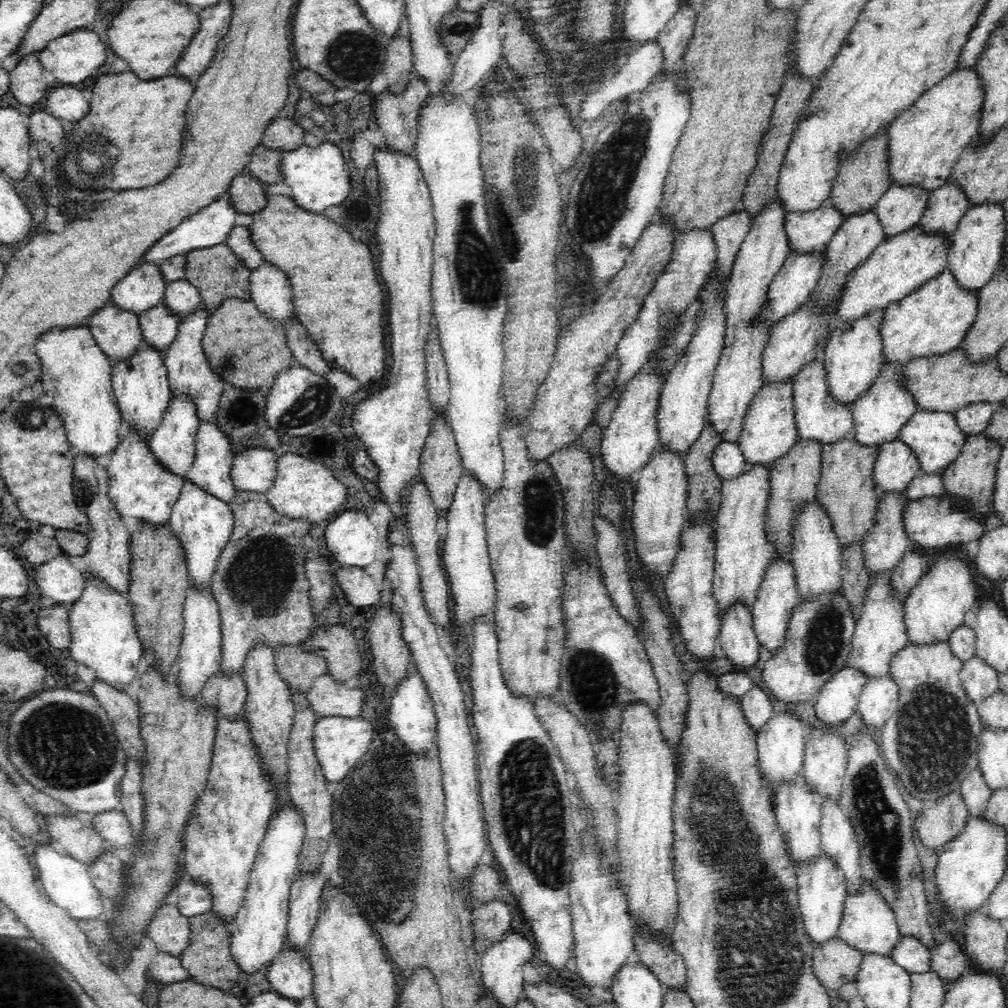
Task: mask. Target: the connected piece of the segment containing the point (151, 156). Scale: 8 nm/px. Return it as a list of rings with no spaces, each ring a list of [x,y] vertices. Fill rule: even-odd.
[[[130,70],[97,75],[88,112],[68,124],[71,131],[65,134],[65,153],[59,158],[59,167],[55,168],[62,182],[86,194],[141,189],[160,182],[179,159],[176,150],[180,148],[180,134],[184,134],[184,110],[192,96],[192,86],[184,80],[186,78],[174,75],[160,80],[136,80]],[[104,134],[112,134],[120,146]]]

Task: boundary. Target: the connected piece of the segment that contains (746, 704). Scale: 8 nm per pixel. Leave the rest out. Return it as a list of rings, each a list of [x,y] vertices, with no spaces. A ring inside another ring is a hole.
[[[753,684],[741,697],[742,709],[752,727],[758,732],[765,720],[773,714],[772,691],[764,686]]]

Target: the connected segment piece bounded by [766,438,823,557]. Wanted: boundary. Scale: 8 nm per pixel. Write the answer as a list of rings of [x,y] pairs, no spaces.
[[[798,439],[788,451],[780,455],[774,462],[771,462],[770,470],[770,502],[768,502],[768,535],[774,541],[778,554],[789,554],[791,536],[789,530],[789,516],[796,503],[800,501],[811,501],[815,498],[817,486],[821,477],[823,444],[818,439]]]

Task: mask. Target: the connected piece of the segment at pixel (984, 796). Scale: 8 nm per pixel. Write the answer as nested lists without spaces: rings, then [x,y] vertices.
[[[980,766],[973,770],[971,774],[961,783],[962,797],[966,801],[966,806],[970,816],[980,816],[987,806],[993,789],[986,782]]]

